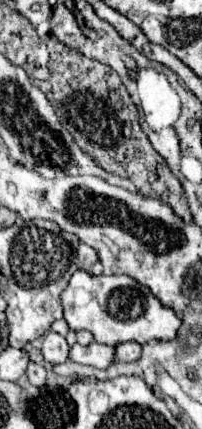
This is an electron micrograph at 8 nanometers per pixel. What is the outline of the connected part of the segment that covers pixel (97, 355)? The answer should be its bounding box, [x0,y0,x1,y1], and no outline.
[70,342,114,368]

